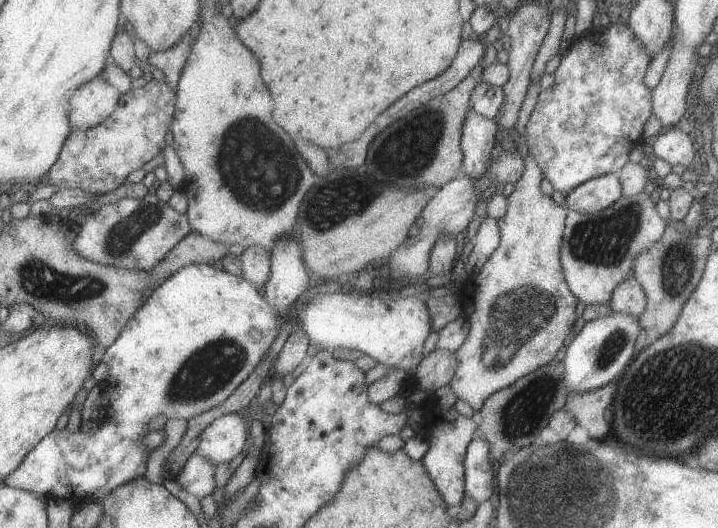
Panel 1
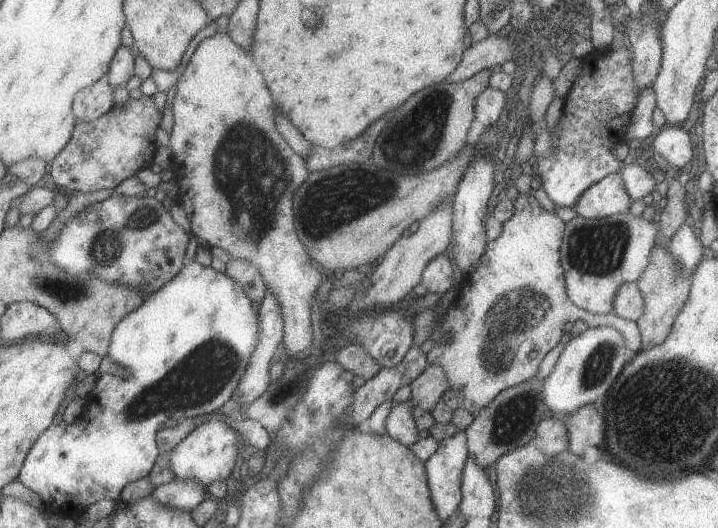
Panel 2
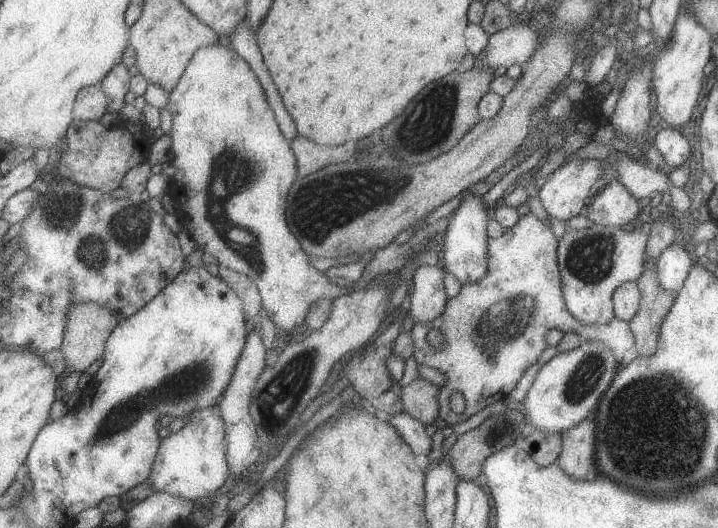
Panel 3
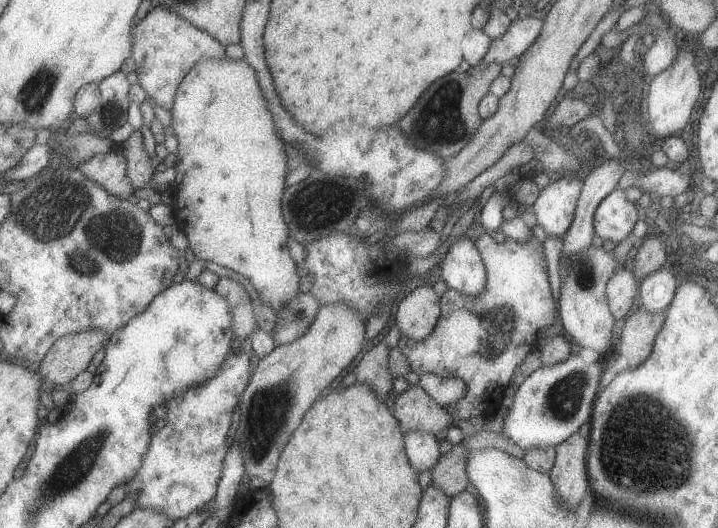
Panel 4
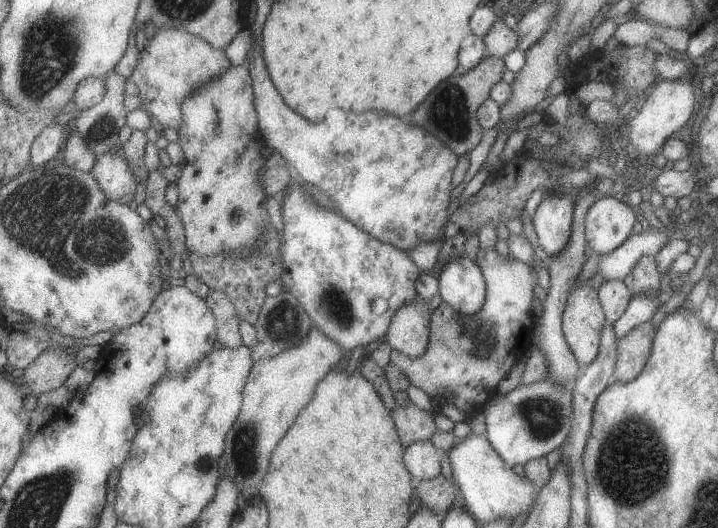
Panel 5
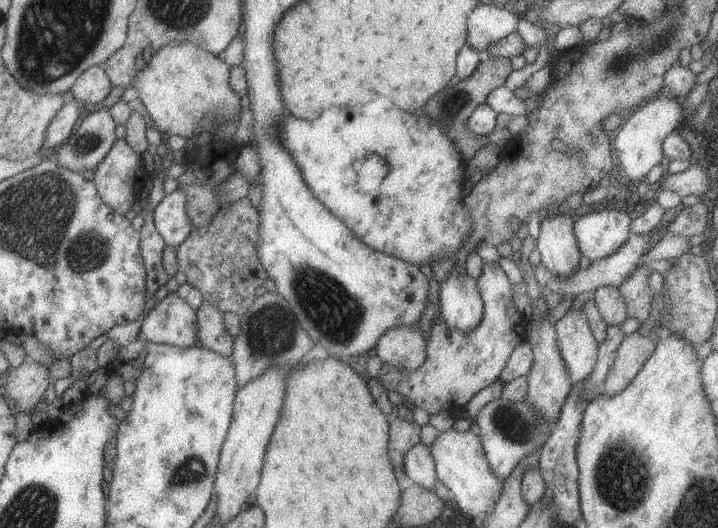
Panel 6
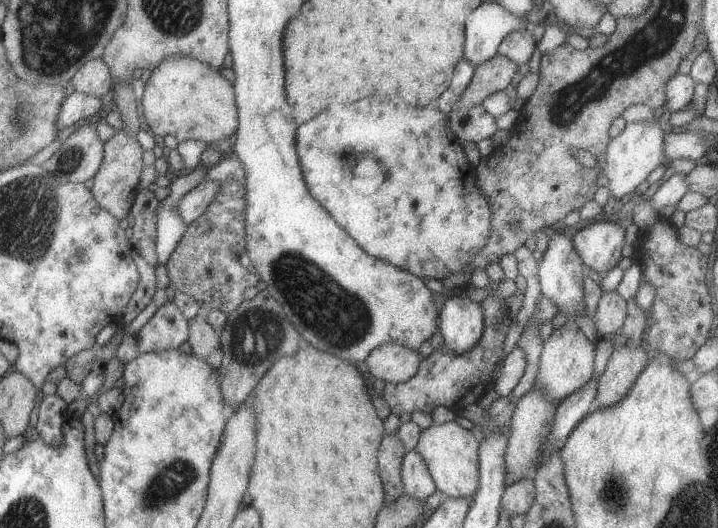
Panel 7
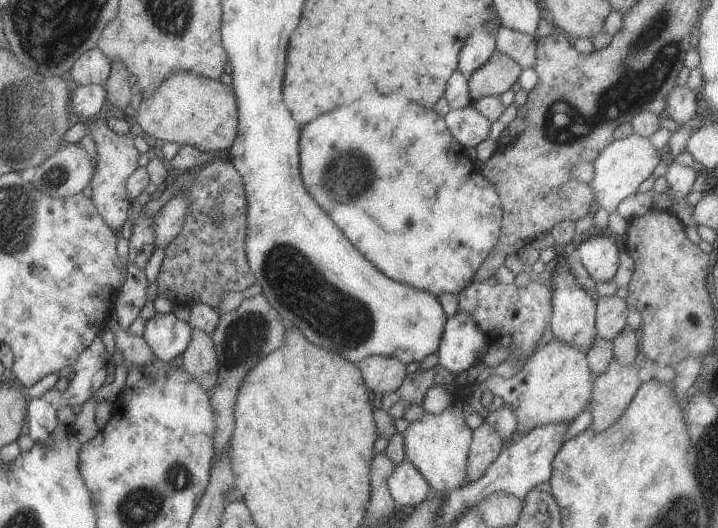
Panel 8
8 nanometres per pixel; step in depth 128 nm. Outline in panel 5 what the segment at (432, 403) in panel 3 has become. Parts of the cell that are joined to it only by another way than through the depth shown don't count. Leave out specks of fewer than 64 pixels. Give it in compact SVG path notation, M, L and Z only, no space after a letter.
M411 402L405 407L397 406L391 411L403 448L420 439L431 439L438 430L437 411L425 411Z

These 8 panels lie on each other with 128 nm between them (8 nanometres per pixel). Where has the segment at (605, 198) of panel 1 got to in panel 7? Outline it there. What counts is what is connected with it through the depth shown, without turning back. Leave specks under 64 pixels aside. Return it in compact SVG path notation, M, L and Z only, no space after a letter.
M603 220L599 222L589 222L586 226L581 224L571 232L574 248L584 262L586 269L600 272L603 276L612 270L623 258L621 252L625 245L626 227L619 222Z

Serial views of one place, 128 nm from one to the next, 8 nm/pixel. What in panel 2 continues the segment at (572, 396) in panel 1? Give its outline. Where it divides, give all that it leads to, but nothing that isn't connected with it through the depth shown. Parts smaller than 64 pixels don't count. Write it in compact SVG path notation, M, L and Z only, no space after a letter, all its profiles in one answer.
M600 403L586 404L578 408L574 414L560 414L560 419L564 420L566 430L568 430L568 448L576 456L584 456L586 448L606 448L606 418L602 410L598 410Z

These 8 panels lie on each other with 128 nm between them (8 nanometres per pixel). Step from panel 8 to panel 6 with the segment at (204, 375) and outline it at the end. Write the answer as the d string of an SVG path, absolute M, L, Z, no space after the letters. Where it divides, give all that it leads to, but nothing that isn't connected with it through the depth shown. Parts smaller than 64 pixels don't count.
M203 301L196 311L196 316L200 344L222 356L231 356L234 352L234 337L226 330L222 310L210 302Z

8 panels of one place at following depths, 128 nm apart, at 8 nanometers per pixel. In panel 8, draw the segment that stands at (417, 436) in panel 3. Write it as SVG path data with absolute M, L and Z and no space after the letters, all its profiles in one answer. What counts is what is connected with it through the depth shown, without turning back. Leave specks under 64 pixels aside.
M407 459L396 465L388 480L390 494L396 500L398 507L408 504L414 506L424 502L428 497L430 487L428 480Z

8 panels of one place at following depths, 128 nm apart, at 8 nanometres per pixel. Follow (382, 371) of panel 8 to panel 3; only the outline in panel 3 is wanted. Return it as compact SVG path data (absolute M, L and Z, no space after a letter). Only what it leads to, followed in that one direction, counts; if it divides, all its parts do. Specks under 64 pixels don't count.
M421 265L413 270L408 295L408 317L418 324L426 324L442 315L449 299L444 290L444 275L437 265Z

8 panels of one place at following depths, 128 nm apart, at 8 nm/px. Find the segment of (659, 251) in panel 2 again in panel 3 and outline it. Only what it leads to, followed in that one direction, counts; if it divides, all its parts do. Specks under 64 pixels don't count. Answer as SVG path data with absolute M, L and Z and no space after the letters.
M648 263L648 267L637 280L641 292L640 310L629 320L640 357L652 356L656 352L662 323L679 293L666 292L660 288L653 265L654 263Z

